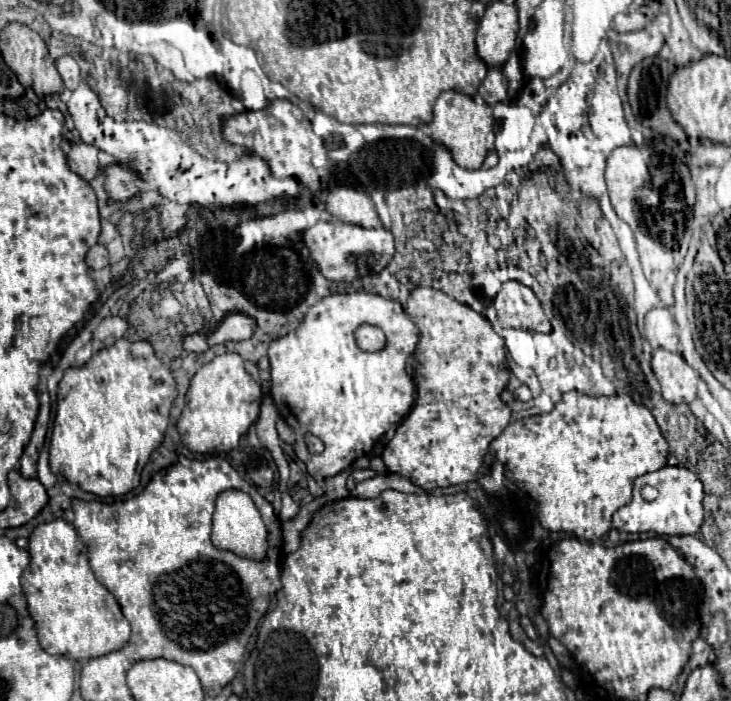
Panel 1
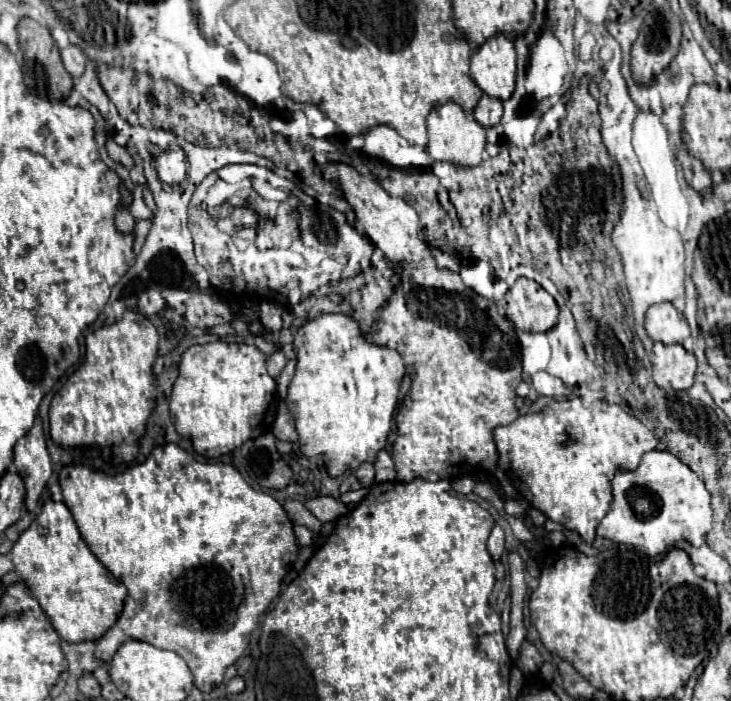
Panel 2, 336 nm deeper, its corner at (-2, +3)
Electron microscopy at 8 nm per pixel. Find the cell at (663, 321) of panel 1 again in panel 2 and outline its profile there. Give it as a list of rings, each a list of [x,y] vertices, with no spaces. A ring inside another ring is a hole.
[[[664,301],[652,305],[646,311],[646,333],[652,341],[660,341],[664,345],[676,345],[690,335],[690,327],[686,319],[676,311],[676,307]]]

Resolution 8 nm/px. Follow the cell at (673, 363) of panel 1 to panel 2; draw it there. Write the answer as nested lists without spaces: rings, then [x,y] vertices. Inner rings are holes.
[[[654,343],[652,355],[652,377],[654,383],[664,391],[684,391],[694,383],[696,357],[682,345]]]

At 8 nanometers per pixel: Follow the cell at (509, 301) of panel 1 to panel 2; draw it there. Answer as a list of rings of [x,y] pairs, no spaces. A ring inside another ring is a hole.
[[[520,277],[504,295],[504,315],[518,331],[548,331],[558,321],[558,305],[536,281]]]

